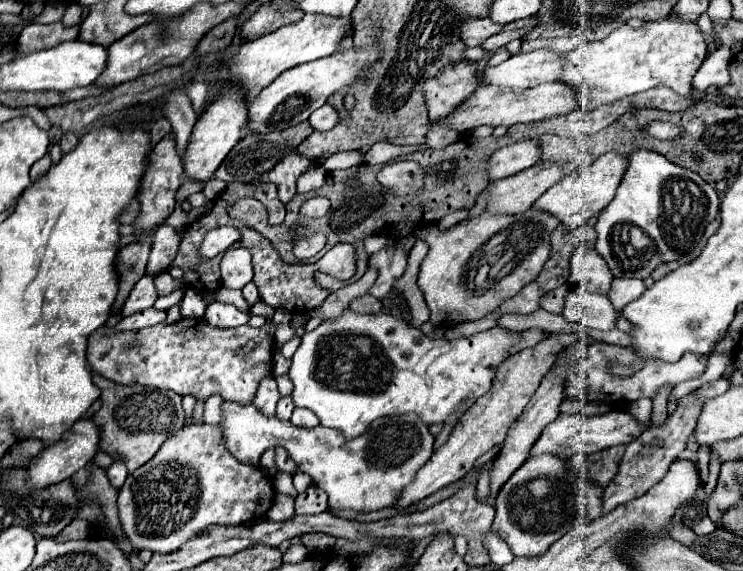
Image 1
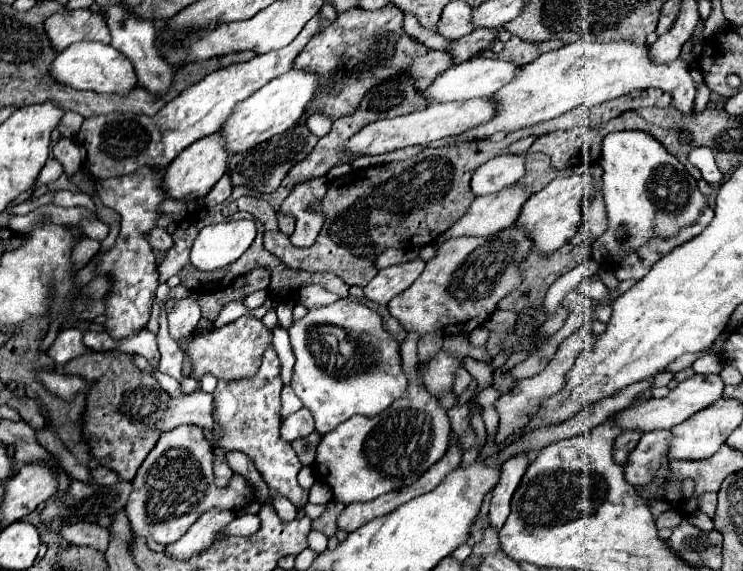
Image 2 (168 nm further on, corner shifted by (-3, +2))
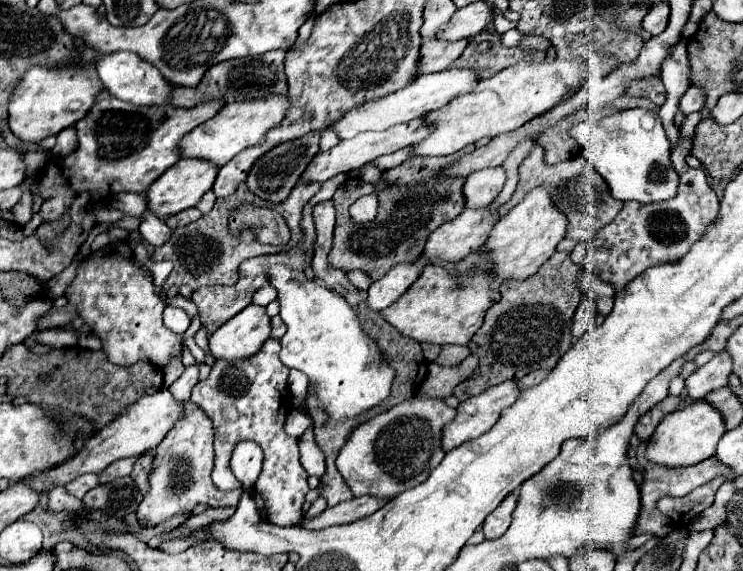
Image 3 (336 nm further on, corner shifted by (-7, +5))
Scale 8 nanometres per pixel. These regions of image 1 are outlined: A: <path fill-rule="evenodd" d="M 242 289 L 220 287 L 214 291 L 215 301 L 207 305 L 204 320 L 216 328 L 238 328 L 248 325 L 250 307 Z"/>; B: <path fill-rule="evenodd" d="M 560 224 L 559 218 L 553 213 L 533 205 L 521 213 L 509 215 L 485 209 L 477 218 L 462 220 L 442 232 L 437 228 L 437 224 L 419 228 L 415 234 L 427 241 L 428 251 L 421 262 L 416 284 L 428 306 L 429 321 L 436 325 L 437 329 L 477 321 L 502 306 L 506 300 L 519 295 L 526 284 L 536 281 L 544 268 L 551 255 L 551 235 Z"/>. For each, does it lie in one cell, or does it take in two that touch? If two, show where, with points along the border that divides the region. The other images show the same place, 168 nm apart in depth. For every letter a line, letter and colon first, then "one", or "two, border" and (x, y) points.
A: two, border (215, 301), (230, 303), (242, 311), (247, 310), (249, 312)
B: one

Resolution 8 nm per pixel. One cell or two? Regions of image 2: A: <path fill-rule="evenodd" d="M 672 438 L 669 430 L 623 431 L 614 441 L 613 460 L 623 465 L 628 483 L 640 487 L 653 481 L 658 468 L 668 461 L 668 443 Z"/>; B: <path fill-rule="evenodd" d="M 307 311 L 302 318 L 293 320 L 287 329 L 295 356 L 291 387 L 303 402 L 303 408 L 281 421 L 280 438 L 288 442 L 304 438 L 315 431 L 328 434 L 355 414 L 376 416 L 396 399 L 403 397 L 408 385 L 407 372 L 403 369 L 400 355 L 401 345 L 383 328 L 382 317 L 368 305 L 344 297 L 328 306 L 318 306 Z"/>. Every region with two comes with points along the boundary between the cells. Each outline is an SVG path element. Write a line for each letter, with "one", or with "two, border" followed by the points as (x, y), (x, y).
A: two, border (643, 433), (637, 444), (628, 454), (625, 465)
B: two, border (303, 407), (311, 413), (315, 430)

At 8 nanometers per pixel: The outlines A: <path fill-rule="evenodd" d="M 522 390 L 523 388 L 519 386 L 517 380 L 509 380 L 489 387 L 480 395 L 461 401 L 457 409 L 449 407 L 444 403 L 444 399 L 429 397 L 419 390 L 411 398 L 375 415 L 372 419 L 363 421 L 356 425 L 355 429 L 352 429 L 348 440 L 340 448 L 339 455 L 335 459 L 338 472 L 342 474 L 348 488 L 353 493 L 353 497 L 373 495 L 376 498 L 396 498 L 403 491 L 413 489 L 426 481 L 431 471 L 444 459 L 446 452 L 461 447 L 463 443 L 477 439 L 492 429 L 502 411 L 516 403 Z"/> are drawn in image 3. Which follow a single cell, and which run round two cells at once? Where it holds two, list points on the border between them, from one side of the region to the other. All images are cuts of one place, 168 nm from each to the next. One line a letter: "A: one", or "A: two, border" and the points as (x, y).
A: two, border (457, 409), (454, 418), (442, 429), (441, 447), (445, 452)

